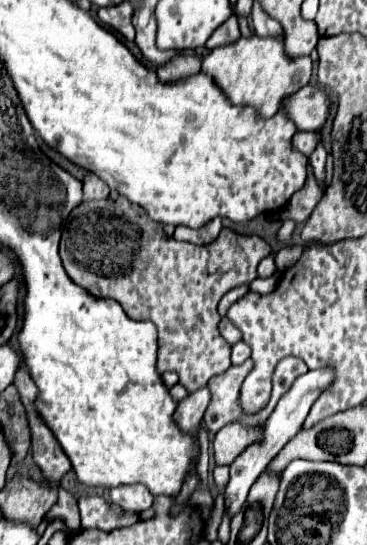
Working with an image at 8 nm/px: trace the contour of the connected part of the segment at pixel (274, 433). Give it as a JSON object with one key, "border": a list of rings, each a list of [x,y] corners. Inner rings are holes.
{"border":[[[314,369],[314,371],[308,371],[304,373],[302,377],[298,377],[292,385],[292,389],[278,401],[276,409],[272,411],[272,415],[268,417],[268,421],[264,423],[264,429],[262,429],[262,439],[260,441],[254,441],[250,443],[236,459],[234,463],[230,465],[230,481],[224,489],[224,495],[226,495],[226,507],[230,509],[230,515],[238,513],[240,507],[244,505],[246,497],[248,497],[248,491],[252,487],[252,483],[260,477],[260,473],[266,469],[266,465],[272,461],[272,457],[276,457],[276,453],[300,431],[306,415],[308,415],[308,409],[312,407],[312,403],[316,401],[318,393],[322,389],[326,389],[326,385],[330,385],[332,381],[332,371],[330,369]]]}

